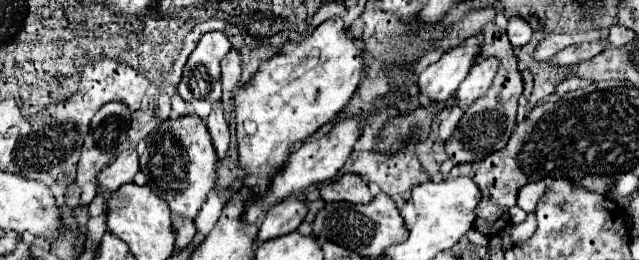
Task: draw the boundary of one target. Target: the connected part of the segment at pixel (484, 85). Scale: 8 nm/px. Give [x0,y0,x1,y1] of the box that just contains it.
[453,57,499,109]

